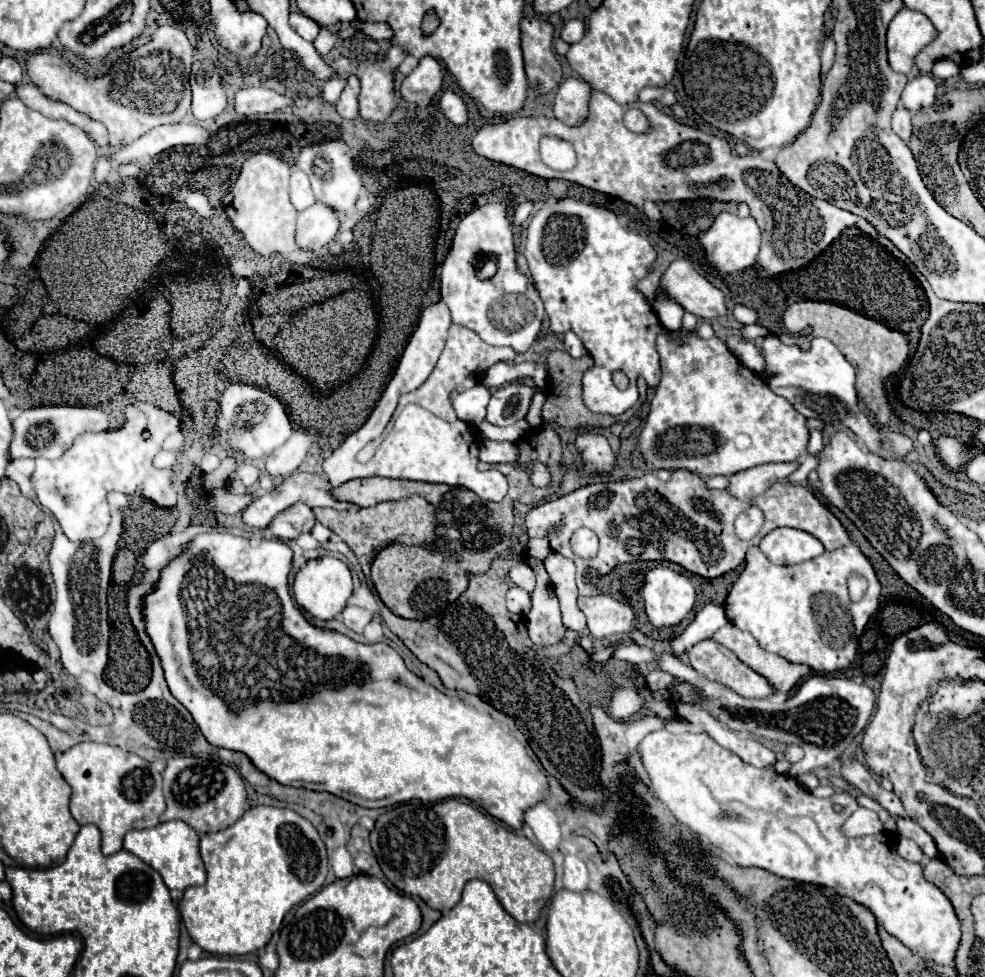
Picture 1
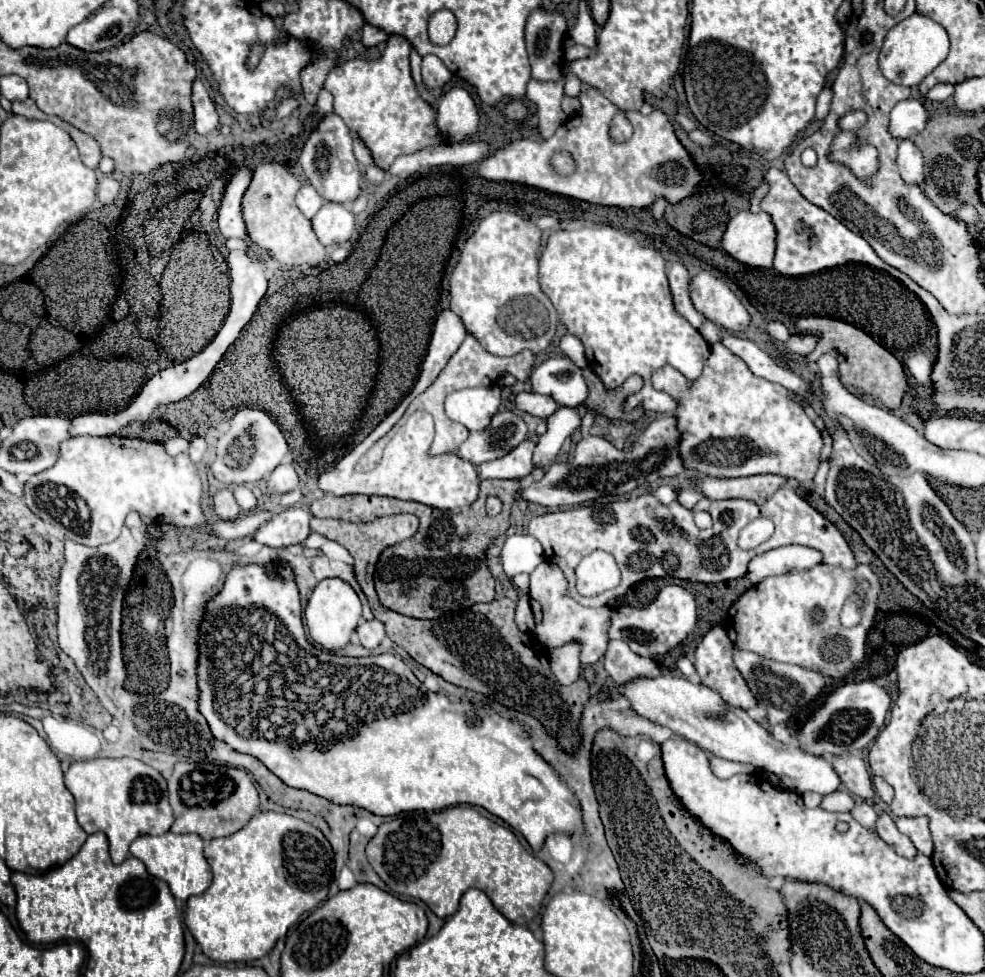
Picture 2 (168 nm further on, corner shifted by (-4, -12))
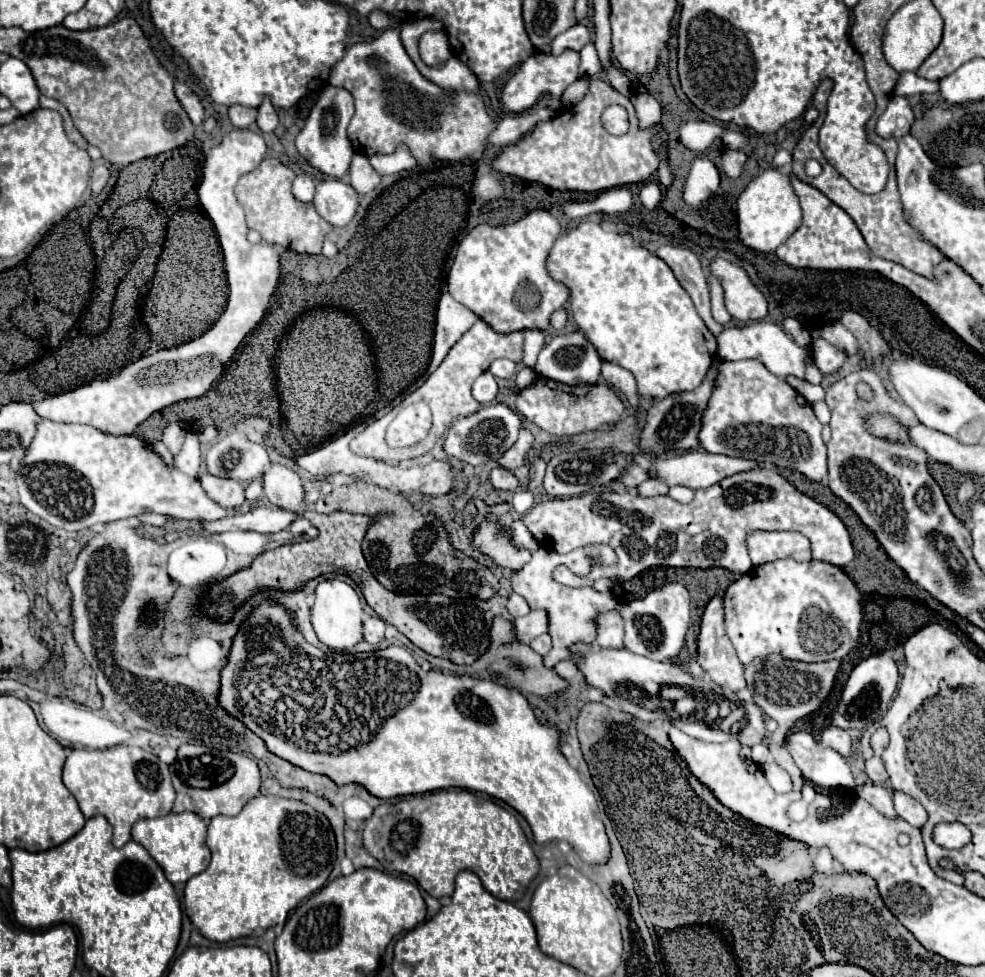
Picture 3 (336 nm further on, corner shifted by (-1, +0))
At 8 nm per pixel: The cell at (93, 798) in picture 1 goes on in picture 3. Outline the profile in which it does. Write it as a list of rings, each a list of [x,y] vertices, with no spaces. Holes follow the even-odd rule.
[[[132,746],[72,750],[64,764],[64,786],[80,804],[84,818],[104,816],[112,824],[112,844],[116,848],[122,848],[130,840],[130,828],[134,822],[166,816],[174,804],[174,788],[168,766],[160,762],[158,756]]]

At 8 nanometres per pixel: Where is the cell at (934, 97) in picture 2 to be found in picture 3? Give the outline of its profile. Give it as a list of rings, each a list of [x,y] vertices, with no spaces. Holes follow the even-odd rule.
[[[915,72],[900,73],[894,94],[912,96],[912,94],[934,94],[939,90],[938,81],[928,81],[919,77]]]

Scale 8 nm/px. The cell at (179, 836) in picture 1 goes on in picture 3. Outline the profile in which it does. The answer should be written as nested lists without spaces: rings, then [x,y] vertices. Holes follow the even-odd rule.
[[[192,812],[138,820],[132,826],[132,840],[148,850],[172,884],[188,882],[192,876],[204,872],[210,862],[210,850],[206,846],[206,822]]]

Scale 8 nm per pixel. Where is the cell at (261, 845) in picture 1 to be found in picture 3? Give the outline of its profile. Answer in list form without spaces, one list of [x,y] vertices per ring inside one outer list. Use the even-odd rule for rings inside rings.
[[[256,796],[238,816],[212,818],[208,824],[206,844],[212,852],[212,860],[204,872],[186,882],[184,911],[204,938],[220,944],[250,936],[258,928],[266,930],[276,924],[284,924],[302,898],[316,894],[326,884],[336,850],[334,832],[324,814],[304,802],[286,800],[280,796]]]

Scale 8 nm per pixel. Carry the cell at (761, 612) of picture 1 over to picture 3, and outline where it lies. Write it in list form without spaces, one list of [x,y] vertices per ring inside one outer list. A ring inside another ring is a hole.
[[[774,560],[752,568],[724,594],[726,634],[742,664],[778,652],[790,660],[842,660],[858,642],[862,594],[840,568],[822,560]]]

